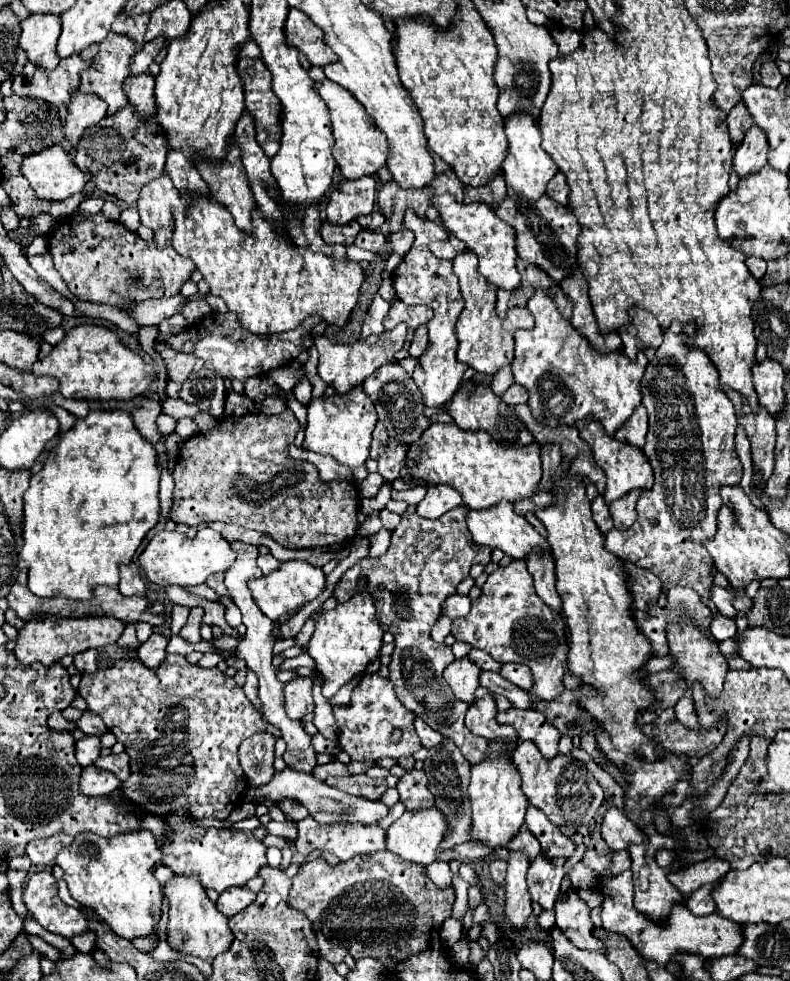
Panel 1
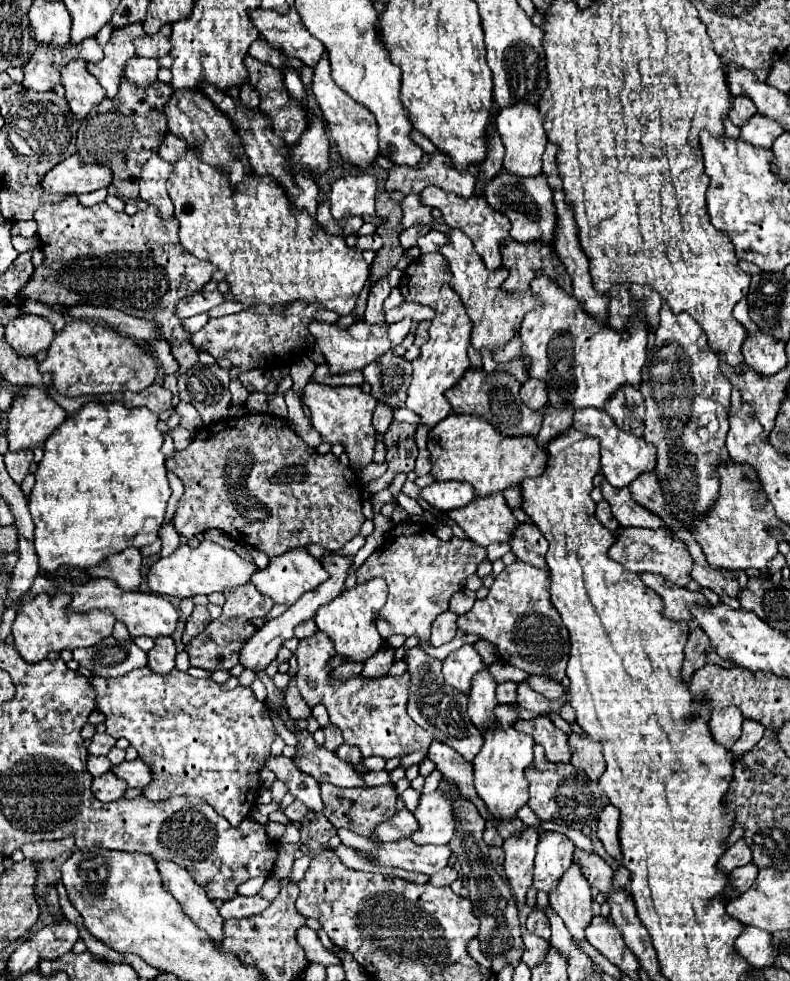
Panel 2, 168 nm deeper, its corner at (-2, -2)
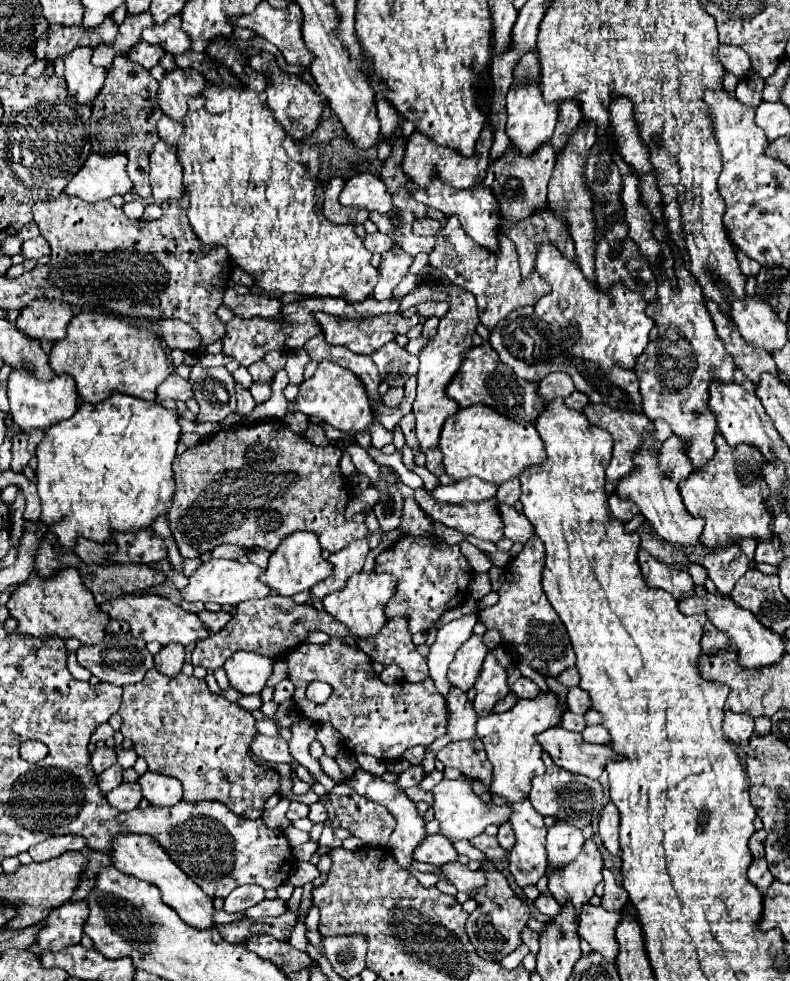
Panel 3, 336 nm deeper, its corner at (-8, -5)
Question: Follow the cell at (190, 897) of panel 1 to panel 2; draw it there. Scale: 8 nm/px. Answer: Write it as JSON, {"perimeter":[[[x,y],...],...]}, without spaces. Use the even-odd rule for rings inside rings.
{"perimeter":[[[166,859],[158,861],[156,867],[162,875],[164,889],[174,895],[174,899],[182,905],[184,913],[200,929],[204,929],[214,943],[220,943],[224,937],[224,929],[222,929],[224,921],[218,915],[218,909],[214,907],[214,903],[206,897],[206,891],[194,883],[192,875],[184,867],[172,861],[166,861]]]}

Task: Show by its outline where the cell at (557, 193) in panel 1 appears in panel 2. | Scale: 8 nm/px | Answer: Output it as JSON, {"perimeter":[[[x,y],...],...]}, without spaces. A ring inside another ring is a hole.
{"perimeter":[[[548,141],[544,157],[542,157],[542,171],[544,171],[544,175],[548,179],[548,185],[552,189],[560,189],[562,187],[562,179],[560,179],[560,173],[558,173],[558,163],[556,163],[556,153],[558,153],[556,143]]]}

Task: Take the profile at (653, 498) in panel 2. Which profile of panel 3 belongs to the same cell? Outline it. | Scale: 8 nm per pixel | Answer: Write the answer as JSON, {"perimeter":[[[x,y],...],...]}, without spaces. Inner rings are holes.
{"perimeter":[[[670,436],[664,444],[662,444],[662,450],[660,450],[660,458],[658,458],[658,466],[660,470],[670,476],[676,484],[684,482],[690,472],[692,472],[692,466],[690,466],[690,460],[682,454],[682,446],[678,446],[678,438]]]}

